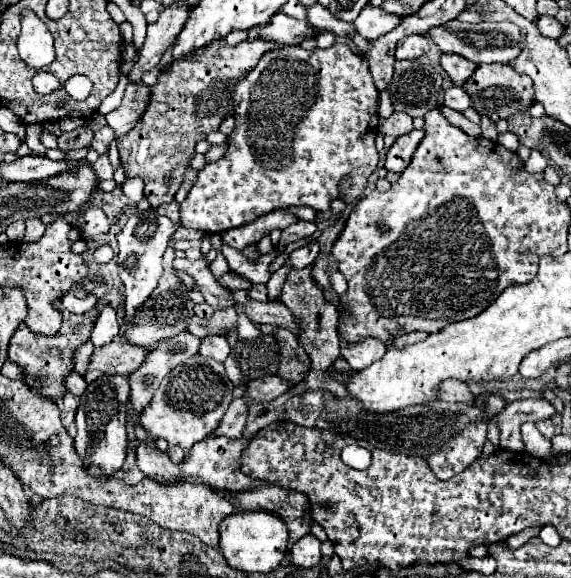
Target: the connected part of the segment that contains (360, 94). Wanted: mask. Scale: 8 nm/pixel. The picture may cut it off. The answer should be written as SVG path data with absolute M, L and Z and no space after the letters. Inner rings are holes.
M332 45L330 49L314 49L314 51L306 51L302 47L282 47L282 49L274 49L270 53L266 53L260 63L256 65L256 69L252 69L244 79L242 83L238 83L236 87L236 93L234 93L234 121L236 121L236 129L232 131L230 139L228 139L228 151L226 155L216 161L216 163L208 163L200 173L198 173L198 179L196 179L196 185L190 189L190 195L188 199L180 205L180 221L184 227L188 229L198 229L198 231L204 231L204 233L224 233L228 229L234 229L234 227L242 227L246 223L252 223L254 219L266 215L266 213L272 213L276 209L284 209L284 207L290 207L290 205L306 205L306 207L312 207L314 211L320 211L320 213L326 213L330 211L330 201L336 199L336 197L346 197L348 203L354 203L364 187L366 187L366 181L370 177L370 173L376 169L378 165L378 151L376 151L376 145L374 145L374 139L376 139L376 131L378 131L378 89L372 81L372 75L370 75L370 69L368 69L368 61L360 59L360 55L352 53L348 45ZM348 177L350 179L350 189L346 193L340 191L340 179Z

